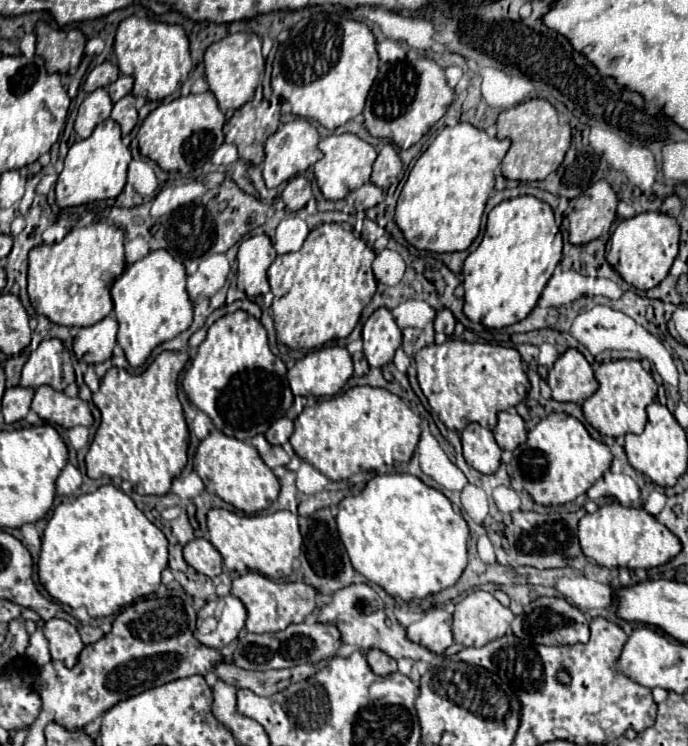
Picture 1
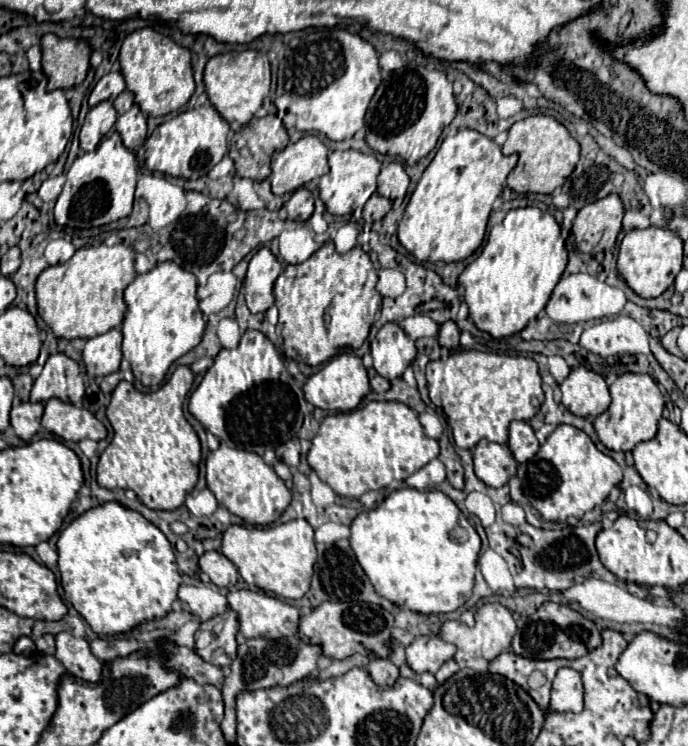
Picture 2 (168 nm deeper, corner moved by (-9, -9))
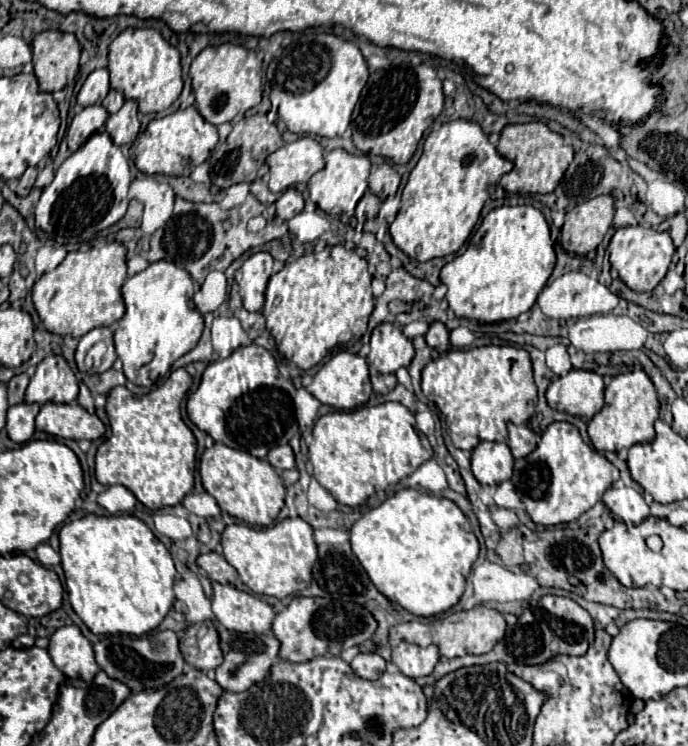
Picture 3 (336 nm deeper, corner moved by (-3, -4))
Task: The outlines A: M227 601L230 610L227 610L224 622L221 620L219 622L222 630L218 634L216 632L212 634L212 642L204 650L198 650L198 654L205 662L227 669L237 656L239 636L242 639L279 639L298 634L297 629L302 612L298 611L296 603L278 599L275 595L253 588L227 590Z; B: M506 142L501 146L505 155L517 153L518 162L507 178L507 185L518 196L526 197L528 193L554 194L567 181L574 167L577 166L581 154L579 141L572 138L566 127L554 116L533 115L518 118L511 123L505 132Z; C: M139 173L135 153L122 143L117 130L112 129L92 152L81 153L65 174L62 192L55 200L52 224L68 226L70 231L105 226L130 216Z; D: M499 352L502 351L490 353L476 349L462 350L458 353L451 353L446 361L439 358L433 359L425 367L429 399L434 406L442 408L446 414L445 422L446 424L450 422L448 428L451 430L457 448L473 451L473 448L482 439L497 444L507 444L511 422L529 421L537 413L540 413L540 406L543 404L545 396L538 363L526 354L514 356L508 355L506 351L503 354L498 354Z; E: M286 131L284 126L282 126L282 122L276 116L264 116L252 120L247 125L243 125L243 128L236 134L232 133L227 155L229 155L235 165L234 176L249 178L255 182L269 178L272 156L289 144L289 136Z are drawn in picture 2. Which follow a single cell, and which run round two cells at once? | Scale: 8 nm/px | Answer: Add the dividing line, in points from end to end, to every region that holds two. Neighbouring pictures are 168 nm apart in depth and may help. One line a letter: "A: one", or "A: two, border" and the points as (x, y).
A: two, border (230, 609), (236, 615), (236, 631), (239, 635)
B: one
C: one
D: one
E: one

